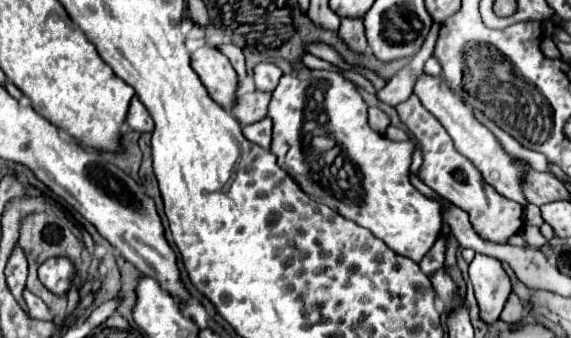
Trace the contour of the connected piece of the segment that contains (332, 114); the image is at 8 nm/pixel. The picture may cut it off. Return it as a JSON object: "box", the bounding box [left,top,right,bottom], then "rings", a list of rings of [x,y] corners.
{"box":[269,68,443,262],"rings":[[[301,68],[295,70],[287,76],[283,76],[279,80],[279,86],[273,90],[273,98],[269,104],[269,116],[273,118],[273,142],[271,142],[271,152],[277,156],[277,164],[301,186],[301,190],[309,196],[329,196],[327,190],[323,190],[321,186],[317,186],[315,182],[309,182],[309,168],[305,164],[305,152],[303,152],[303,122],[305,122],[305,114],[307,110],[317,108],[317,104],[321,104],[321,108],[325,110],[329,122],[329,134],[335,138],[335,142],[343,148],[345,156],[351,160],[351,164],[355,166],[355,170],[359,170],[363,174],[361,180],[361,200],[335,200],[333,204],[337,208],[337,212],[349,220],[353,220],[355,224],[367,228],[373,232],[373,236],[385,240],[385,244],[395,250],[397,254],[403,254],[407,258],[411,258],[413,262],[421,262],[421,258],[431,250],[431,246],[437,242],[443,222],[441,222],[441,212],[439,212],[439,204],[435,200],[425,198],[421,192],[417,192],[411,182],[409,182],[409,166],[411,166],[411,154],[413,154],[413,142],[391,142],[385,136],[373,132],[367,126],[367,104],[363,102],[363,98],[359,96],[357,88],[353,82],[345,80],[341,74],[335,72],[325,72],[325,70],[309,70],[309,68]]]}

